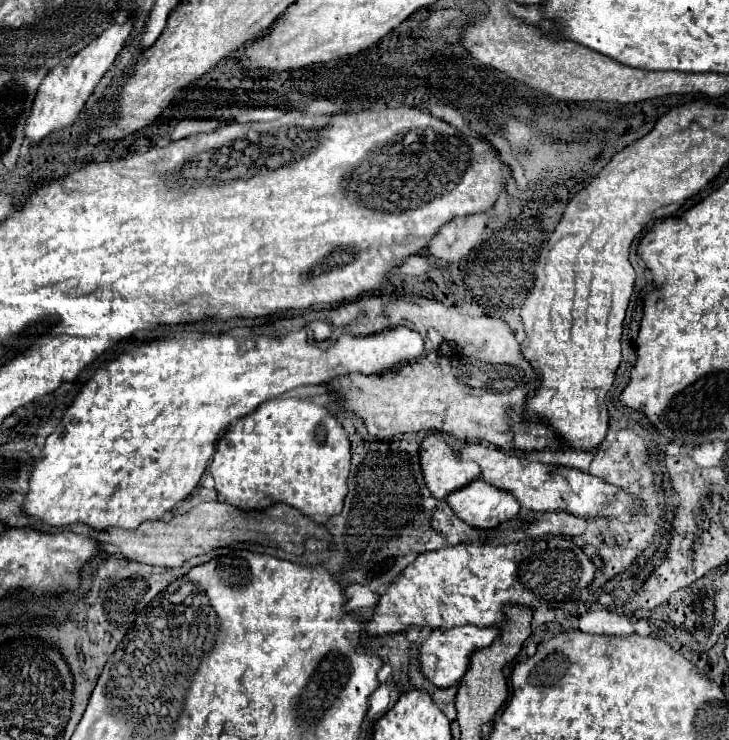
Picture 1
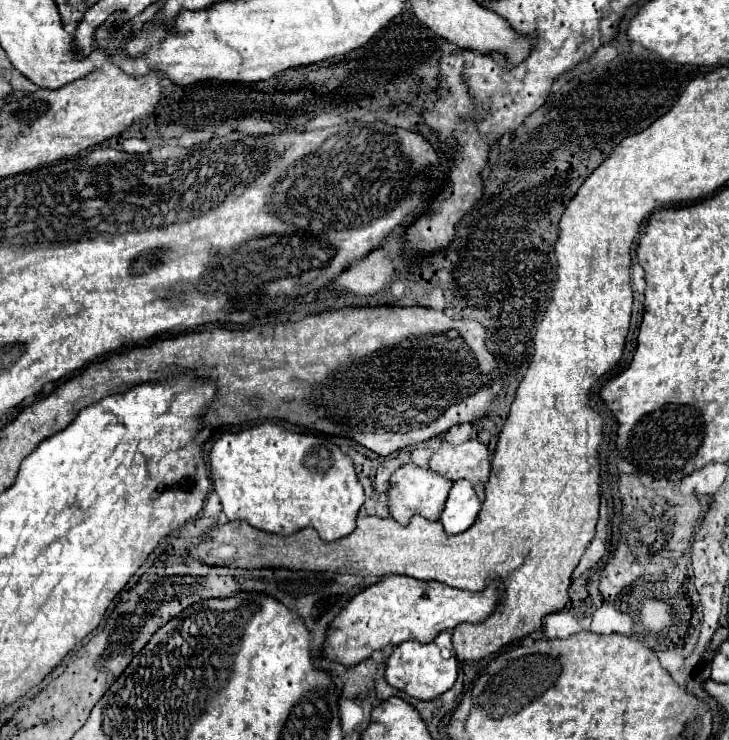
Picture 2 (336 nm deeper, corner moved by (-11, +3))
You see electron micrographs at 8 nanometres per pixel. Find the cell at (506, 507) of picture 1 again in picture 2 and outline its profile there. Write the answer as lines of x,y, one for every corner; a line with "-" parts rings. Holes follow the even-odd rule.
456,481
450,489
446,509
442,511
440,521
444,519
444,531
448,535
456,535
474,525
482,503
468,481

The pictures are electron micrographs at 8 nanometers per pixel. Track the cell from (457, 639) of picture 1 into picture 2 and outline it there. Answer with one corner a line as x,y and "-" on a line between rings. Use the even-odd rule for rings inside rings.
444,631
432,643
406,641
402,645
394,647
394,651
386,663
386,681
396,689
406,691
410,697
424,699
424,701
436,699
438,695
452,689
452,685
456,681
458,661
456,661
450,637
452,637
452,633

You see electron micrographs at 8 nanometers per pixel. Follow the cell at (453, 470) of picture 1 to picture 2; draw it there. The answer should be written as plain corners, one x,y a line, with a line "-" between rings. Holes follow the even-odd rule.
404,463
390,479
390,511
392,517
406,525
410,521
412,515
422,515
430,521
438,521
442,511
444,511
444,503
448,499
448,491
452,489
452,481
434,473
432,469
422,469
414,463

